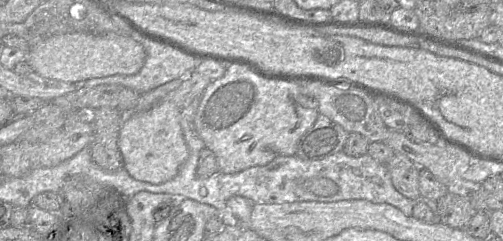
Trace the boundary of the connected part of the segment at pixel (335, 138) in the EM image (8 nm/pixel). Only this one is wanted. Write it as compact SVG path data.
M319 114L314 125L301 137L296 156L303 160L320 160L341 152L349 133L328 117Z

